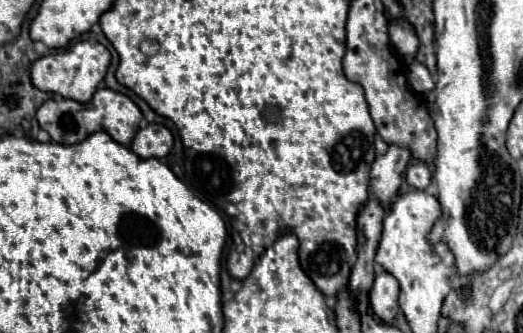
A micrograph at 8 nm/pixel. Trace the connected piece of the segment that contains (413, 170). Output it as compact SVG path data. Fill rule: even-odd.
M413 163L407 167L405 179L415 189L425 189L431 183L431 171L425 163Z

